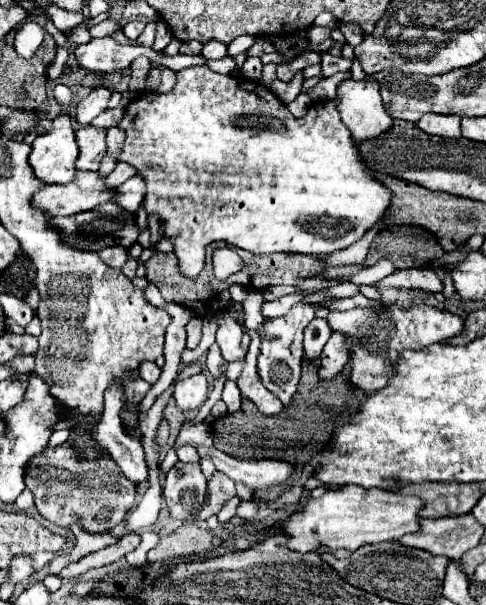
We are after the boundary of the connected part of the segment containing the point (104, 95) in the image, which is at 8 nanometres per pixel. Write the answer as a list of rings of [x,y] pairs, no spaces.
[[[94,88],[82,102],[78,102],[76,110],[76,120],[82,126],[88,126],[100,112],[106,110],[106,104],[110,100],[110,90],[108,88]]]

